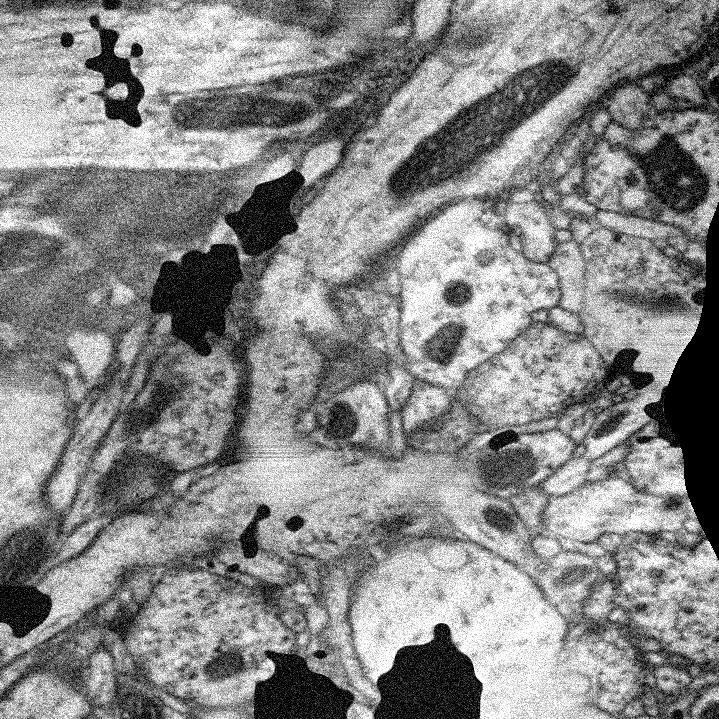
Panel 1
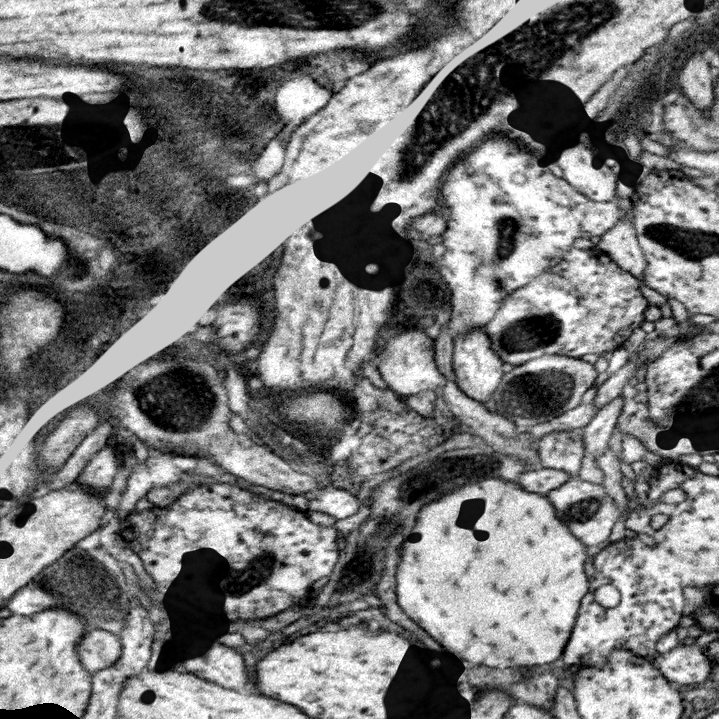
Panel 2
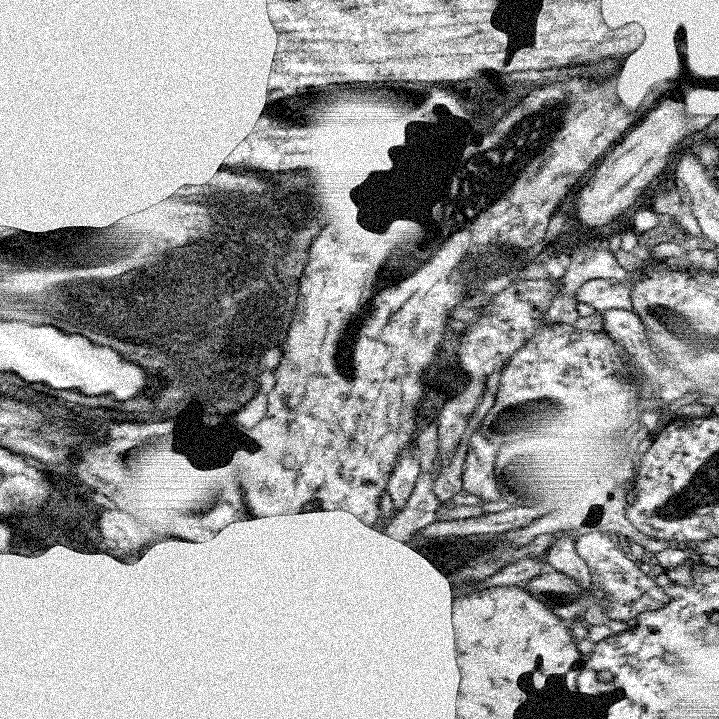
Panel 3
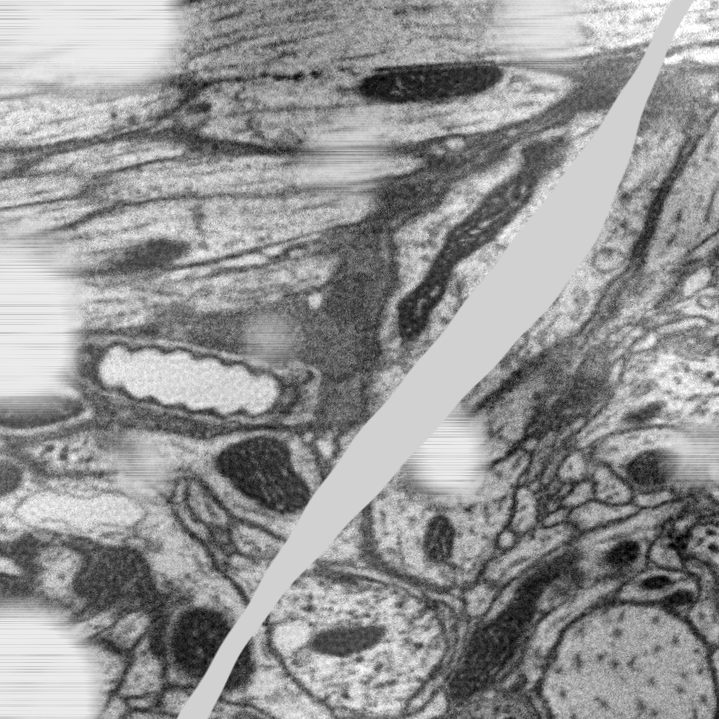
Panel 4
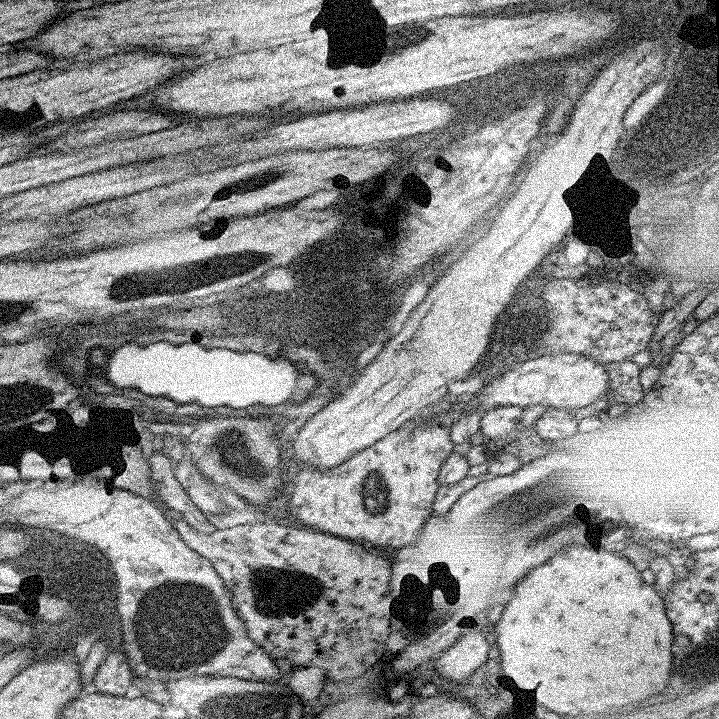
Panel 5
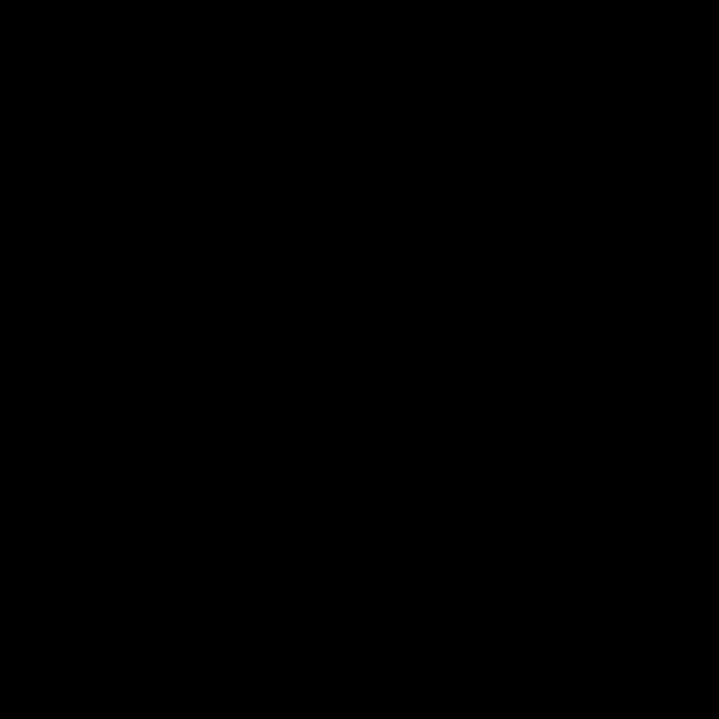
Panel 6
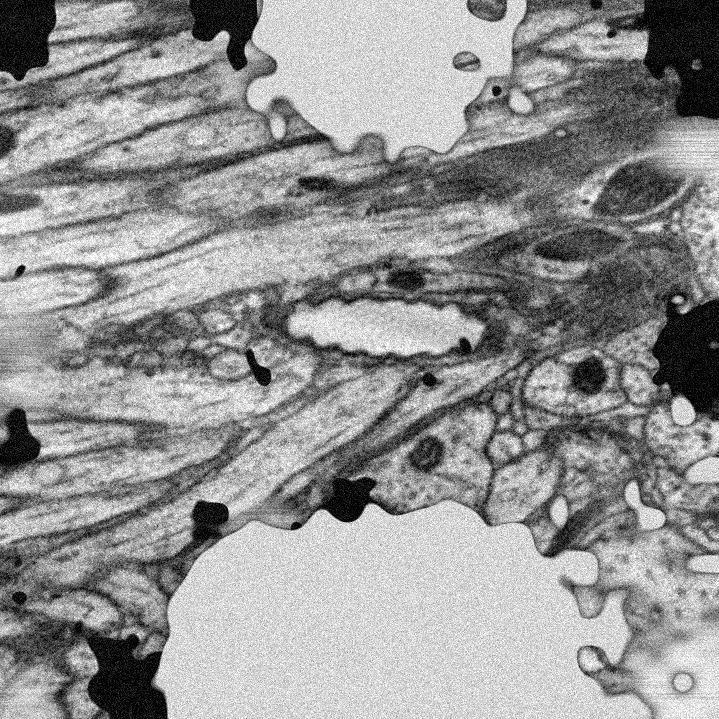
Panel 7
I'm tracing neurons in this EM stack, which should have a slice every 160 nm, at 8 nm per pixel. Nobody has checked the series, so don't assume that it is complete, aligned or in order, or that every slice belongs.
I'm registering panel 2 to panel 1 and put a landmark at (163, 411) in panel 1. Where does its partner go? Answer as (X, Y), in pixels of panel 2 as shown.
(204, 333)

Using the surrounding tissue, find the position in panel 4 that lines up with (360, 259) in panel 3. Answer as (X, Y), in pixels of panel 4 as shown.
(423, 242)

